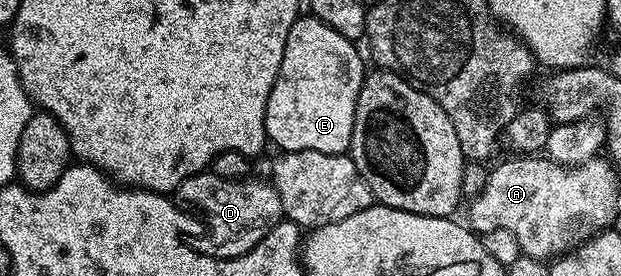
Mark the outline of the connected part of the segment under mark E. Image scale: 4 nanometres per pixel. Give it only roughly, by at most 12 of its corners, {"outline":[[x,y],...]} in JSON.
{"outline":[[297,17],[266,100],[280,152],[348,154],[366,67]]}

